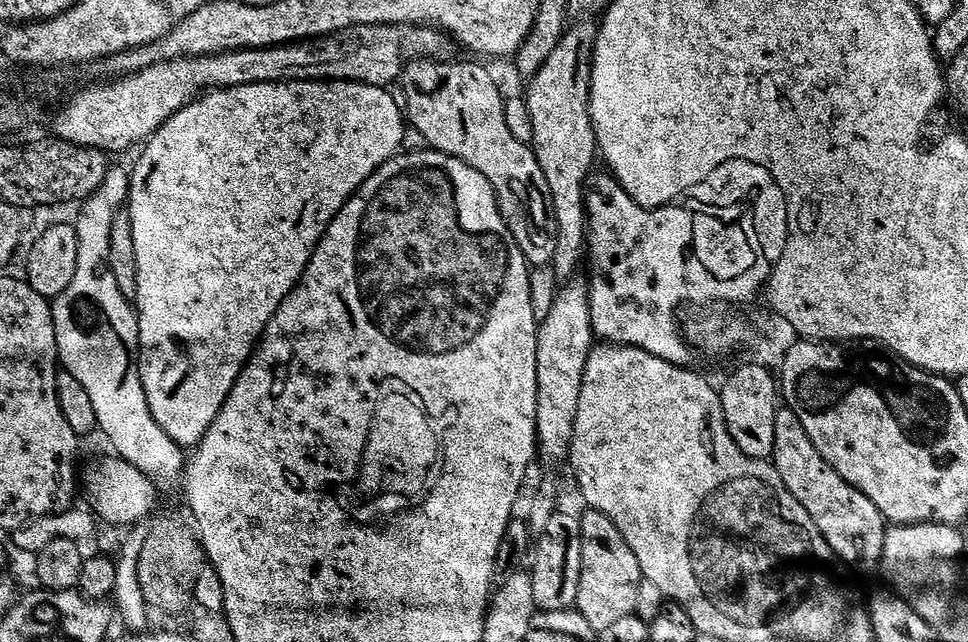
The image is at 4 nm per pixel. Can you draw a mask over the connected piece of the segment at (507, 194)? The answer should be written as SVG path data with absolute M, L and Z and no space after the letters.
M419 60L415 66L409 67L402 77L404 84L403 103L406 105L406 116L416 127L416 132L425 140L427 147L446 153L466 162L472 169L478 170L496 192L500 213L507 222L508 228L514 234L519 248L531 267L549 267L556 252L558 238L555 201L551 195L549 184L544 172L529 144L516 140L508 129L505 116L505 98L501 96L498 87L489 77L485 65L458 62L448 64L439 60Z

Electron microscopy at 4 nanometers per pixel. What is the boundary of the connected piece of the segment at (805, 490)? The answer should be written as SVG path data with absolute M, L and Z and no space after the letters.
M787 406L776 410L776 451L774 467L779 470L782 482L802 502L802 506L814 518L818 530L826 538L833 553L848 564L872 572L885 563L886 521L866 494L862 494L852 484L847 484L836 469L825 460L824 455L814 446L806 434L798 414Z

